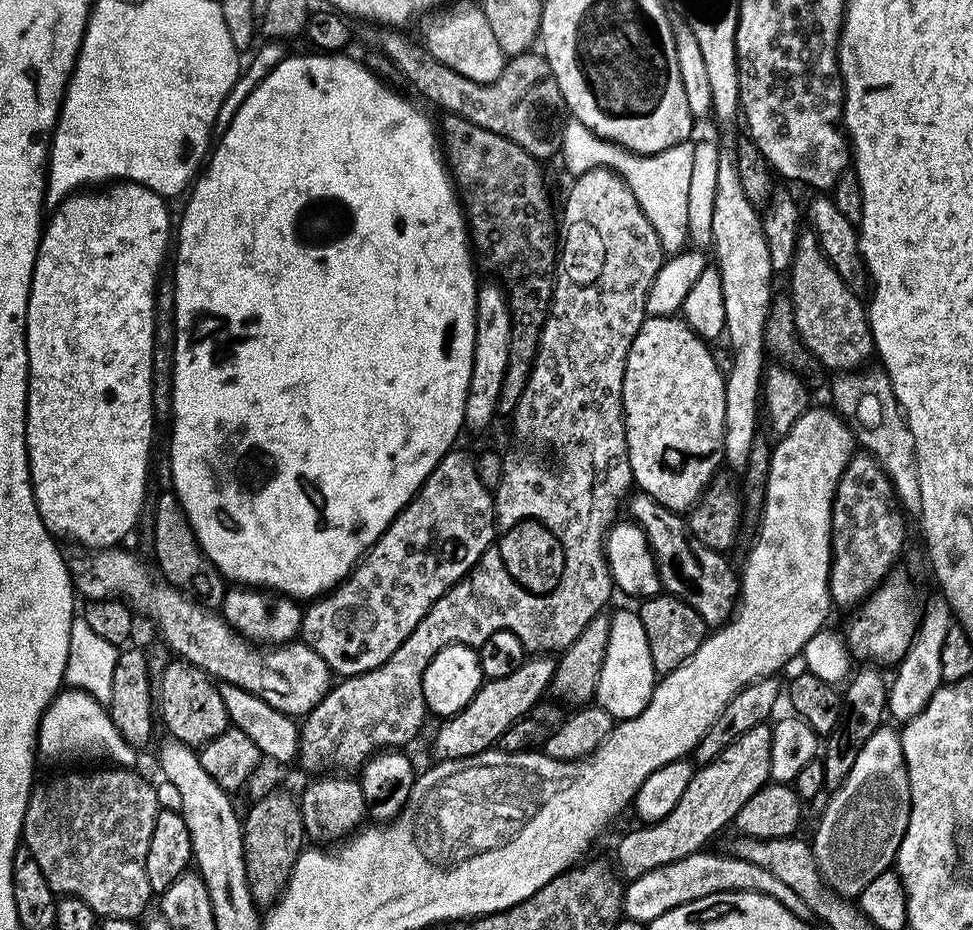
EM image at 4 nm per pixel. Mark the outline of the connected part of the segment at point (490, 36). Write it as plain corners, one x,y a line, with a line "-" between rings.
478,6
456,8
446,13
437,24
426,25
422,43
431,56
438,58
438,62
450,66
450,70
458,70
458,74
474,82
494,82
498,74
502,74
506,63
504,51
498,46
490,24

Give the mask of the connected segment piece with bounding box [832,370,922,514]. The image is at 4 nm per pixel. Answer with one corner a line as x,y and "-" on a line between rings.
864,370
859,374
840,374
833,379
836,380
832,384
835,411
852,429
855,443
872,456
888,476
899,507
908,514
919,513
922,506
922,490
918,490
914,434
910,434
904,413
900,411
900,404
896,401
888,373
883,370
868,371

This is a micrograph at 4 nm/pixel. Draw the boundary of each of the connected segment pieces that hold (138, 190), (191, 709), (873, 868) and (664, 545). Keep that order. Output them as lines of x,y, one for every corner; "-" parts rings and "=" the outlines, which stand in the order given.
127,182
117,183
107,189
108,196
84,196
88,194
73,194
66,200
60,201
56,212
52,216
52,221
47,221
40,237
40,248
36,252
36,261
32,271
32,285
28,295
28,313
26,314
26,350
28,351
28,417
26,418
26,446
28,447
28,469
32,475
32,493
36,499
36,509
40,512
40,517
53,537
61,538
65,536
68,540
73,540
76,544
84,544
85,549
99,550
102,548
117,547
132,532
132,527
140,520
140,511
144,508
144,495
148,492
148,455
152,452
152,351
154,350
155,334
155,294
157,281
161,279
160,267
164,264
164,255
169,255
170,241
174,236
174,220
168,217
168,208
163,199
157,197
155,192
149,188
143,188
140,184
130,184
=
179,658
169,659
166,670
159,673
158,716
164,719
171,739
195,749
209,744
230,726
226,702
222,702
222,694
212,677
190,661
=
882,726
866,738
866,746
858,750
858,759
850,766
850,774
840,781
836,792
828,800
824,813
820,816
820,825
816,828
816,837
811,837
812,852
818,862
820,876
825,884
842,898
859,897
866,888
895,863
898,850
902,846
902,838
906,834
906,826
910,822
910,786
908,782
908,767
902,754
900,732
897,729
=
636,494
631,497
631,519
639,524
652,547
652,555
656,562
656,572
660,576
660,587
669,596
676,596
686,606
694,606
709,629
715,630
720,626
716,620
727,624
734,611
734,600
738,592
738,576
728,565
728,556
716,552
713,548
705,548
702,542
692,539
688,521
681,513
663,508
649,496

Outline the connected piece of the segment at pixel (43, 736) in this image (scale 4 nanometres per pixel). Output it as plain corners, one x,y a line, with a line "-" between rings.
64,690
49,702
48,708
40,719
40,730
36,734
36,743
41,757
49,756
52,760
96,760
92,762
111,762
116,766
135,765
137,749
132,748
118,734
114,722
108,716
108,709
95,700
90,693
77,690

